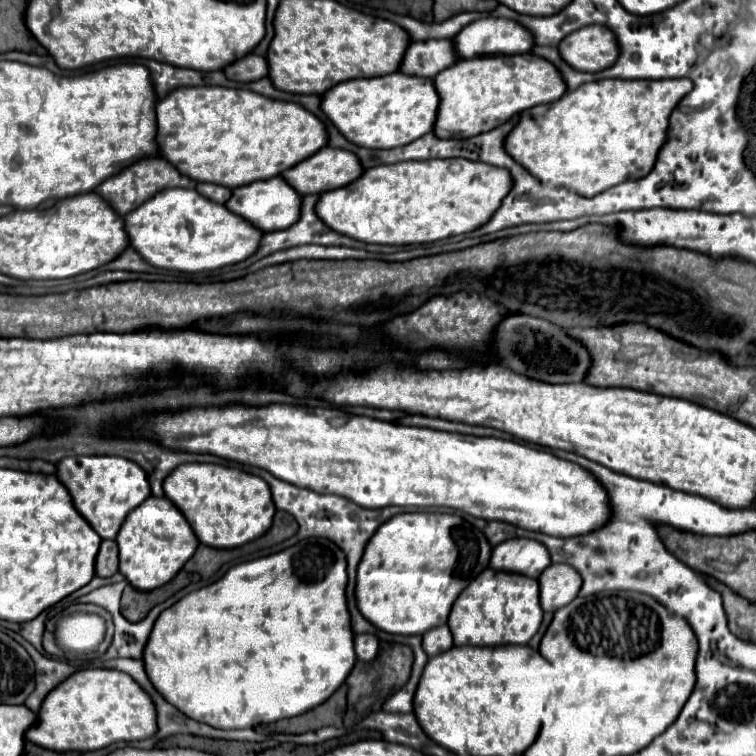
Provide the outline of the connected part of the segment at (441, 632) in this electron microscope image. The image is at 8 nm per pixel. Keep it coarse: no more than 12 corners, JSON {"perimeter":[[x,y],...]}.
{"perimeter":[[449,626],[423,634],[423,650],[437,656],[453,646]]}

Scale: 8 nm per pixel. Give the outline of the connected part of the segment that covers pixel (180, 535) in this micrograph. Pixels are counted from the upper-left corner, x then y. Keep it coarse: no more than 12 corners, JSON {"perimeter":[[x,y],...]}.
{"perimeter":[[149,496],[115,542],[137,590],[167,584],[199,546],[175,504]]}

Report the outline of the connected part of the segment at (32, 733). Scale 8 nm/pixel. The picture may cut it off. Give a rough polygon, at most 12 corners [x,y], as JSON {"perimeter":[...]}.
{"perimeter":[[79,670],[47,694],[25,738],[91,752],[157,732],[125,672]]}

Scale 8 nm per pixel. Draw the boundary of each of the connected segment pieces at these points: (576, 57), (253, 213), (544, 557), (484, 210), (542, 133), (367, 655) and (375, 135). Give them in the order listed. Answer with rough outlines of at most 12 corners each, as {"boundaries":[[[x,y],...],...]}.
{"boundaries":[[[607,26],[571,32],[559,52],[583,72],[609,68],[619,44]],[[277,176],[233,190],[227,208],[283,230],[299,220],[301,194]],[[511,538],[493,548],[489,566],[531,578],[549,564],[543,544]],[[411,160],[321,194],[317,216],[369,244],[483,226],[507,168]],[[689,78],[587,82],[505,150],[595,196],[651,172]],[[373,634],[355,636],[355,652],[359,660],[373,660],[379,640]],[[393,72],[323,94],[347,140],[395,148],[431,132],[431,78]]]}

